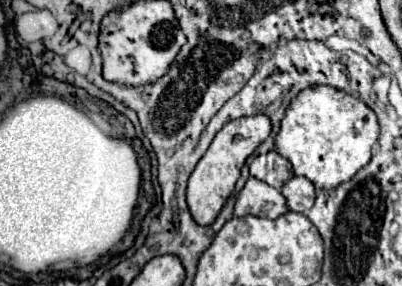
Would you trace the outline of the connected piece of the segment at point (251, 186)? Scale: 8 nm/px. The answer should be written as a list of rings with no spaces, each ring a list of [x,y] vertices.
[[[250,178],[242,192],[236,198],[234,214],[236,216],[260,216],[266,220],[276,220],[282,214],[290,212],[286,198],[280,194],[280,190],[268,186],[266,182],[260,182],[256,178]]]

